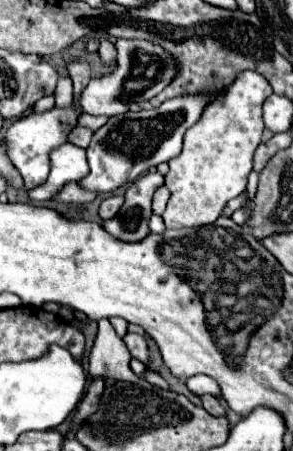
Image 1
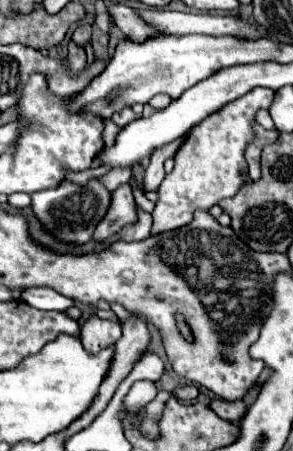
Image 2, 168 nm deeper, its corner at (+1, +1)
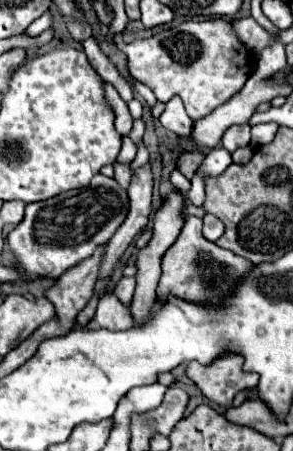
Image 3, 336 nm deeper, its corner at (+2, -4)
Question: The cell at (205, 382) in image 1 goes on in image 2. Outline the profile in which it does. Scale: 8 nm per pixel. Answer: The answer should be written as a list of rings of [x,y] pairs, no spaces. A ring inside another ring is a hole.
[[[182,386],[182,388],[176,388],[174,392],[174,398],[178,398],[178,400],[194,400],[194,398],[198,398],[198,388],[196,386]]]

